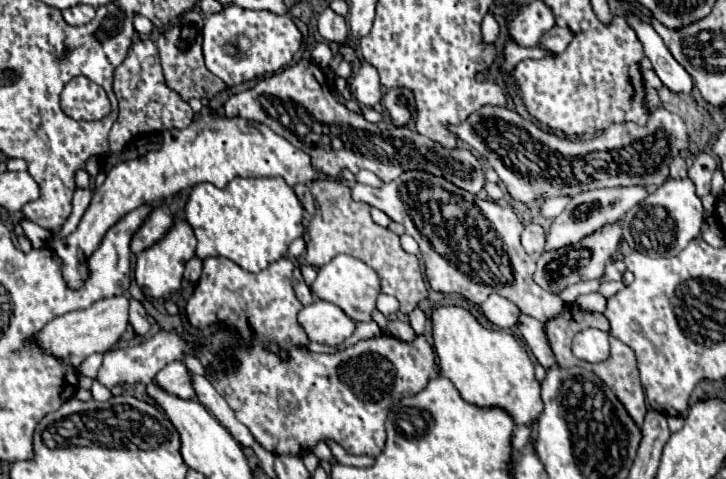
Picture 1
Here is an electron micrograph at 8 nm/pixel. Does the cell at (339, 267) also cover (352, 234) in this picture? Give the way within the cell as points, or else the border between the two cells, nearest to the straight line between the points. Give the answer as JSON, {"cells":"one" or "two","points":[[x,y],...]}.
{"cells":"two","points":[[317,269],[320,266],[324,266],[324,264],[328,264],[336,256],[347,254],[365,262],[379,276]]}

